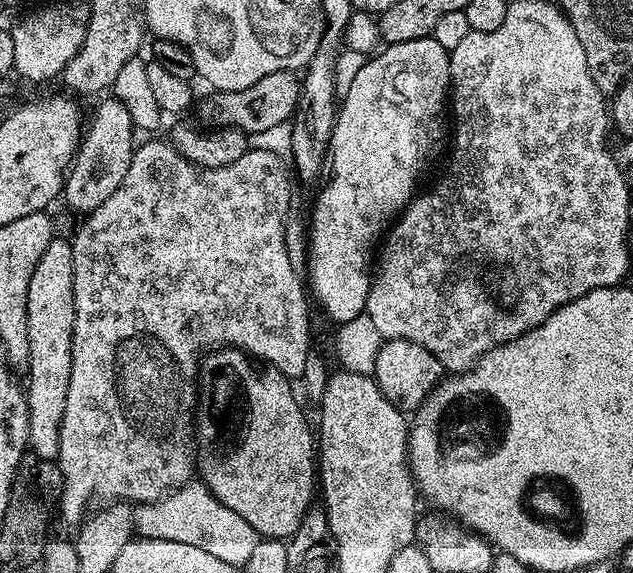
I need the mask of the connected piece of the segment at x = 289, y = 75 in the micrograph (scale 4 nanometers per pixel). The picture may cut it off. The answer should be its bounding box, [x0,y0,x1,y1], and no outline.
[201,71,301,136]

